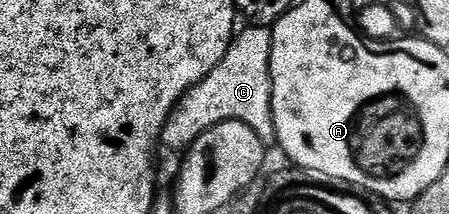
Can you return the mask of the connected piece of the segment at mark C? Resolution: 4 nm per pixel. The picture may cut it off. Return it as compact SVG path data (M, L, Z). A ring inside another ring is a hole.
M245 27L245 29L236 34L233 42L229 45L227 55L223 55L223 59L219 63L219 67L215 67L215 71L211 71L211 75L207 75L207 79L200 81L195 87L191 87L184 95L183 99L179 99L179 103L171 111L171 115L165 124L165 130L161 133L160 144L165 145L169 149L188 150L190 145L195 143L195 139L199 139L199 135L206 133L211 127L215 127L224 121L238 121L247 127L251 127L251 131L255 131L255 135L259 135L259 139L267 147L277 145L277 136L275 135L275 119L273 118L273 108L271 107L271 35L272 28L269 27Z

